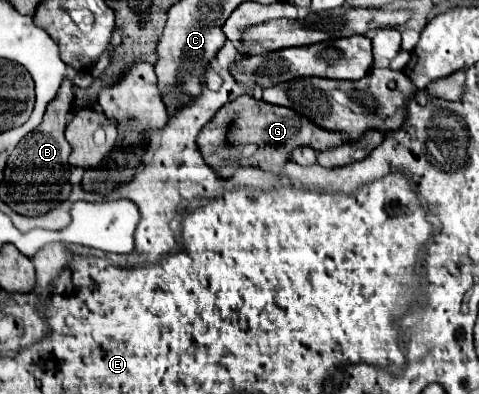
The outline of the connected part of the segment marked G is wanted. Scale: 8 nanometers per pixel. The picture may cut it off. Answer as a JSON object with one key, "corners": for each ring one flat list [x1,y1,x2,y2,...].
{"corners":[[250,95,238,97,238,101,230,101,224,105,214,119,210,119,204,129,196,137,196,145,206,161,218,177,230,179,234,169,238,167,260,167,270,173,280,173,282,167,292,159,292,151,296,147,312,147,314,151,336,149,346,141,340,133,330,133,318,129,314,123,306,121,292,109,270,105,266,101,256,101]]}

